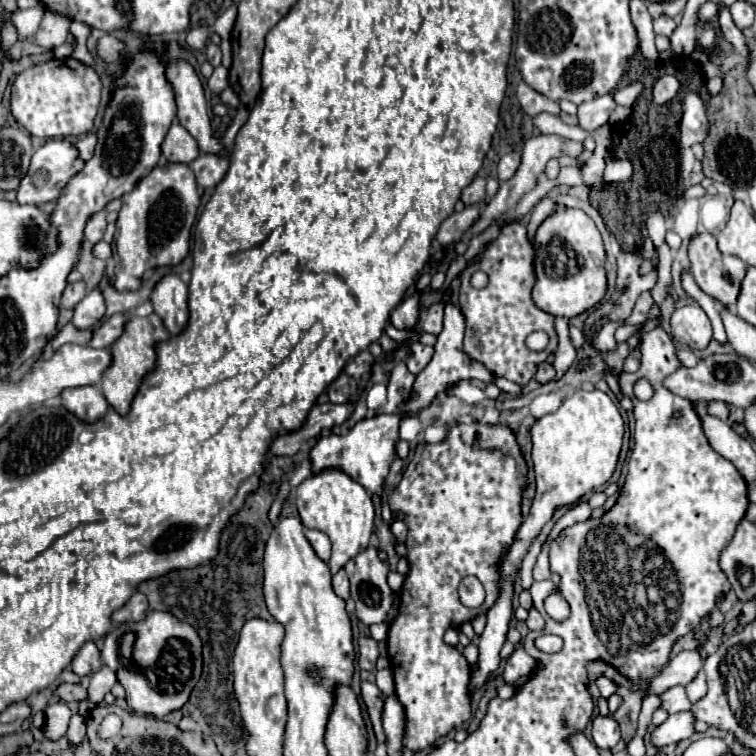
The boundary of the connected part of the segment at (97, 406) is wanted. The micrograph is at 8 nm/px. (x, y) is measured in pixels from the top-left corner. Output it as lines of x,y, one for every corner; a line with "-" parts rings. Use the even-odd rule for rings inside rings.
98,385
64,389
64,393
60,393
60,399
62,399
62,405
82,421
96,421
108,409
108,401
102,395

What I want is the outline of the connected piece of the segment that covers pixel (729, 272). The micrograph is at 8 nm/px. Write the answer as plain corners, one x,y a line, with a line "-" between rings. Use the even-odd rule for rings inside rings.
698,233
696,237
690,239
688,257
690,257
690,265
692,265
692,275
694,275
696,283
700,285
700,289
704,293
712,295
716,301
732,307
740,293
740,283
746,275
746,265
738,257
720,253
716,247
716,237
710,233

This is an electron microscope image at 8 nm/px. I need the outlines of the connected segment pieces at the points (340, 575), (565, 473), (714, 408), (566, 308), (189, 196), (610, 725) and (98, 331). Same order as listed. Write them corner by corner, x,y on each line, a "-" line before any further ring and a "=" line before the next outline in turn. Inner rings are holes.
340,569
334,577
332,577
332,587
336,591
338,597
348,599
350,597
350,583
348,583
348,575
344,573
344,569
=
576,389
560,405
560,409
538,419
532,425
530,435
532,435
532,465
534,465
534,477
536,477
536,495
532,499
530,515
518,529
516,541
502,561
502,567
500,567
502,595
488,609
488,623
478,641
480,657
478,657
478,667
474,669
470,679
470,691
478,689
486,681
486,677
500,665
500,649
506,641
508,621
512,617
512,593
514,593
512,575
514,571
520,569
520,563
526,555
528,545
540,533
542,525
550,521
558,505
568,505
578,501
582,495
590,493
592,489
598,489
612,477
620,455
620,447
622,447
624,421
616,403
604,391
=
716,401
716,403
710,403
710,407
708,407
708,415
714,415
714,417
718,417
718,419
722,419
722,421
726,423
728,417
730,417
730,411
728,411
726,403
=
558,209
552,217
544,219
534,235
534,271
536,285
532,289
534,303
554,317
576,317
598,305
608,289
606,279
606,251
600,231
594,221
580,209
-
556,267
556,275
554,275
=
168,163
164,169
152,169
130,193
122,197
122,209
116,221
114,235
114,257
120,263
116,267
114,287
118,291
136,291
142,283
144,271
158,265
178,265
188,255
190,245
190,229
196,219
196,211
200,205
200,193
196,187
196,177
186,163
=
596,715
592,719
592,739
600,749
612,749
620,741
620,727
612,717
=
112,315
108,321
104,321
102,325
98,325
92,333
92,339
90,339
90,347
94,349
106,349
108,345
112,345
124,331
124,323
126,323
126,317
124,315

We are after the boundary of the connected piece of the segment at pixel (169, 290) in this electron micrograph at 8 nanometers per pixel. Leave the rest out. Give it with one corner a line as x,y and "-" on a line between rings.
164,275
152,289
150,301
170,335
178,335
188,321
188,285
180,275

